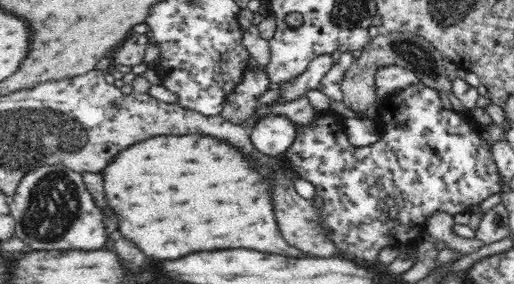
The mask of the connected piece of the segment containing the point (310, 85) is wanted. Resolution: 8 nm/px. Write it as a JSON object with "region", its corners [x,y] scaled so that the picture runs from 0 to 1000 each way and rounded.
{"region":[[[646,190],[625,194],[607,211],[599,239],[572,289],[545,299],[547,338],[551,338],[547,352],[553,363],[564,359],[564,352],[576,352],[576,345],[595,335],[595,324],[603,317],[619,313],[630,261],[652,225],[654,218],[650,218]]]}

